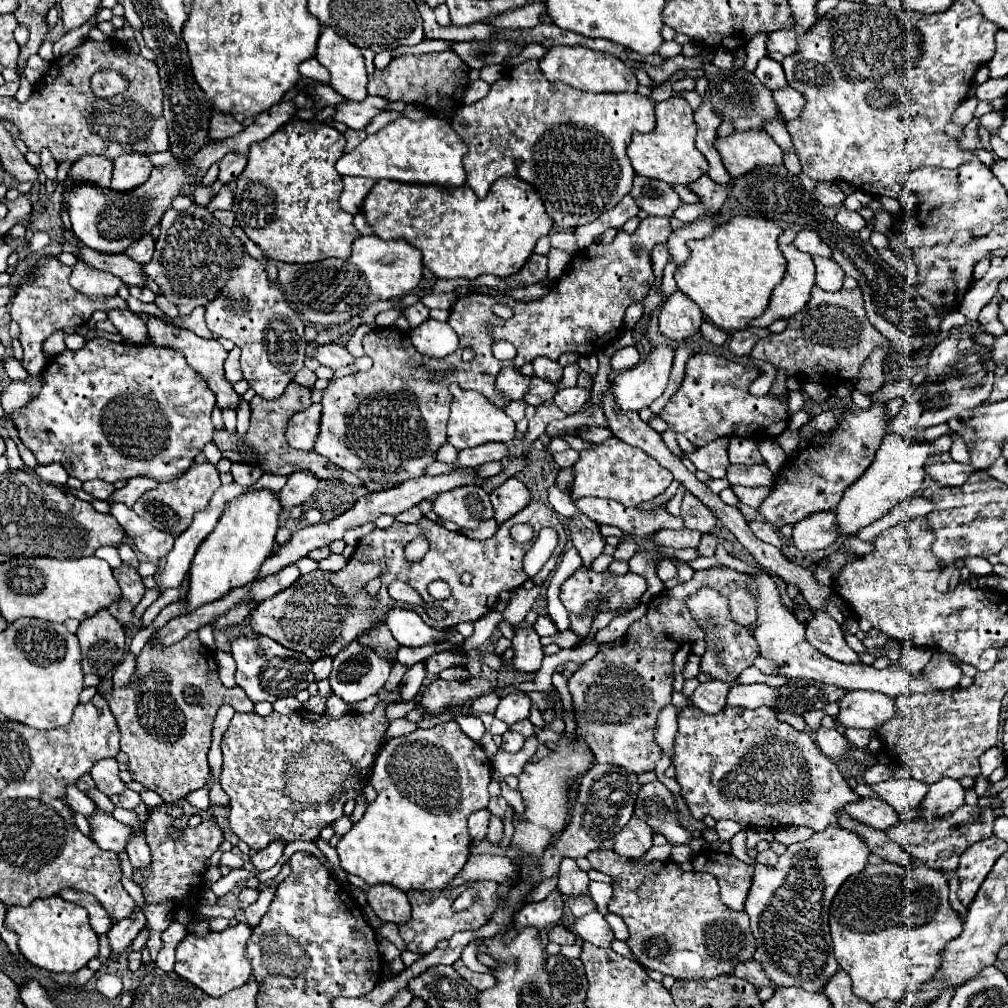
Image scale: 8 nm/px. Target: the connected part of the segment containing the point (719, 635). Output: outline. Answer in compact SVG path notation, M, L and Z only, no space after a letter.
M703 587L699 593L691 595L691 599L687 599L687 607L691 609L691 615L701 623L701 627L707 633L705 635L707 651L701 657L701 671L709 673L713 679L735 681L741 675L741 671L745 667L753 665L753 659L759 655L759 647L757 647L755 639L747 633L745 627L731 621L729 611L727 611L727 599L723 595L719 595L715 589Z

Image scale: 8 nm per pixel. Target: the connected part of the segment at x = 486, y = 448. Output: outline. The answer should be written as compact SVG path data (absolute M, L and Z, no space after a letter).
M485 443L473 449L463 449L459 451L457 463L461 467L477 467L489 461L505 461L509 459L509 447L505 443Z

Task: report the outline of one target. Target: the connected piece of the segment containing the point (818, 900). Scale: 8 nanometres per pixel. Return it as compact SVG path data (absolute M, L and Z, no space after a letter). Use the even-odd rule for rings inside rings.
M839 825L813 833L811 839L787 847L775 867L755 861L755 877L745 903L751 917L751 931L757 939L755 959L763 965L769 979L781 987L803 987L821 991L827 979L837 971L833 941L829 935L829 905L841 883L867 865L871 851L863 837ZM783 887L783 893L777 889Z

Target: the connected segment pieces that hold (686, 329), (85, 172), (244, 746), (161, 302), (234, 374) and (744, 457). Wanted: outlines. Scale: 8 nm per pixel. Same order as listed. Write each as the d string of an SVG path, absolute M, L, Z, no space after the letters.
M675 291L659 311L659 331L675 341L693 337L703 323L703 313L683 291Z
M83 155L83 159L77 159L71 165L69 177L71 181L89 181L99 187L109 187L113 173L113 161L109 161L103 155Z
M375 707L371 713L363 715L363 713L347 713L343 715L341 719L329 719L327 715L315 715L311 711L305 711L305 709L299 709L295 711L293 715L281 715L281 713L271 713L267 717L261 717L257 713L235 713L225 735L223 735L223 741L221 741L221 751L223 751L223 775L221 775L221 785L225 789L225 793L231 797L231 813L229 813L229 823L231 823L231 829L233 833L243 839L245 843L252 850L261 850L267 847L271 841L283 841L283 843L289 843L289 841L297 841L297 839L303 839L303 841L313 841L321 829L325 825L331 825L333 821L337 821L339 817L343 817L343 805L349 801L349 799L355 799L357 793L359 793L359 767L361 767L361 777L369 775L369 767L373 765L375 761L375 755L379 751L379 743L387 731L389 723L385 719L385 707Z
M161 293L155 297L155 305L157 305L157 307L159 307L167 317L171 317L171 319L177 317L177 307L175 307L173 303L169 303Z
M239 347L229 351L229 357L225 359L225 377L229 383L237 383L241 379L241 367L239 367Z
M731 437L729 461L737 465L755 465L755 463L763 463L763 457L755 441L743 439L743 437Z

